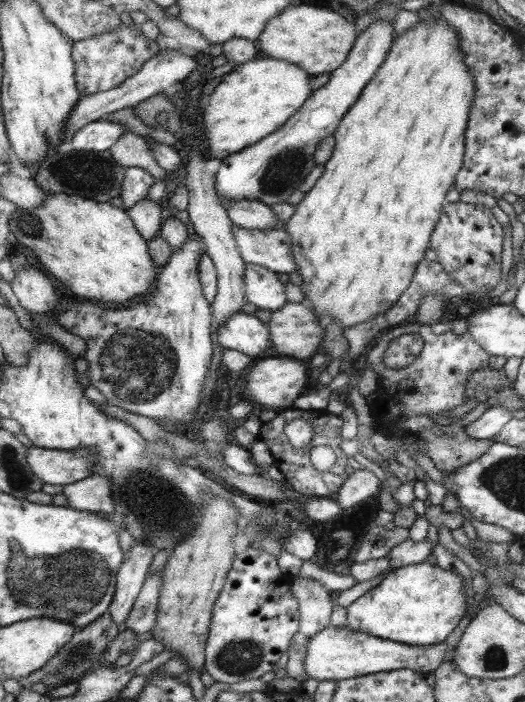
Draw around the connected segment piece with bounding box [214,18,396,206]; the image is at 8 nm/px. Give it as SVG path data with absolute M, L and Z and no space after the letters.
M373 20L359 33L347 59L330 72L327 82L315 90L311 98L308 98L287 122L258 143L221 160L214 174L215 188L220 200L255 200L267 206L287 202L310 174L311 169L317 166L314 152L318 150L319 142L334 134L343 115L357 102L363 88L386 61L386 56L393 46L393 36L396 36L393 20Z

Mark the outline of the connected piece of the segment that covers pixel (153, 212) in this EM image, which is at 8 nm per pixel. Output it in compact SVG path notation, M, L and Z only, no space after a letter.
M149 198L141 199L125 210L133 221L135 228L147 240L158 234L164 217L163 205L151 202Z

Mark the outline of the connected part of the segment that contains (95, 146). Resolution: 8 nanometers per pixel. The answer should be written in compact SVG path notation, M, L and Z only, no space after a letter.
M100 119L85 124L72 136L73 150L101 152L109 150L129 129L122 124Z

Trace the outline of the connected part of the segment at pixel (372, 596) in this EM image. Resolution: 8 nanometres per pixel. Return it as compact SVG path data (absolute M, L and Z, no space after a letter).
M419 563L393 569L386 574L378 585L367 590L346 608L347 627L357 632L370 633L383 640L393 640L399 644L411 646L429 646L429 644L443 643L447 635L461 622L469 606L465 602L465 588L463 580L430 563Z

